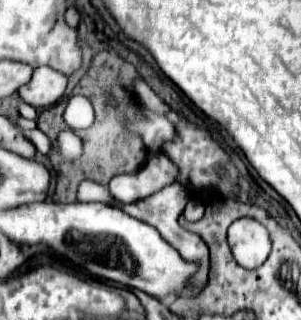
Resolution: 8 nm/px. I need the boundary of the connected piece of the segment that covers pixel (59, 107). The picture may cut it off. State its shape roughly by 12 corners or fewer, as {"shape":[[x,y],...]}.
{"shape":[[66,102],[42,110],[38,128],[56,146],[58,134],[66,128],[62,118]]}

